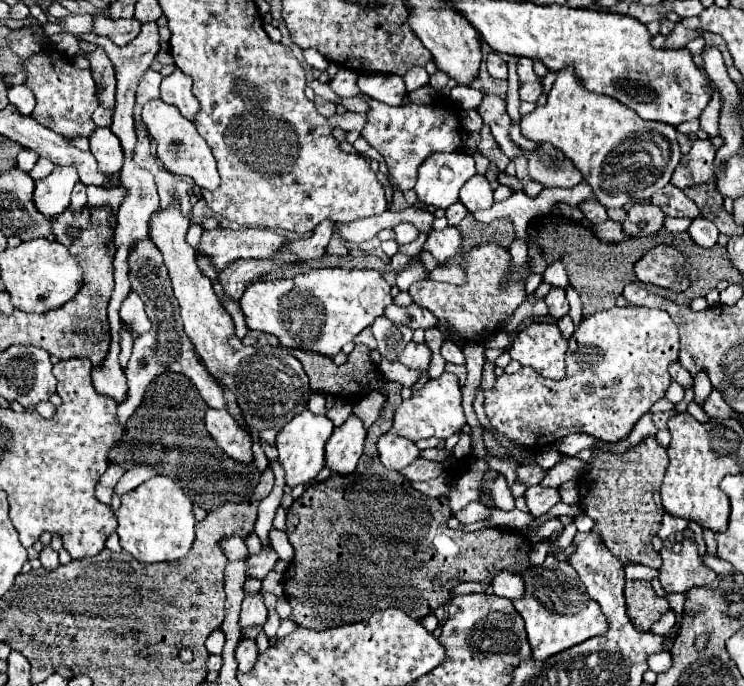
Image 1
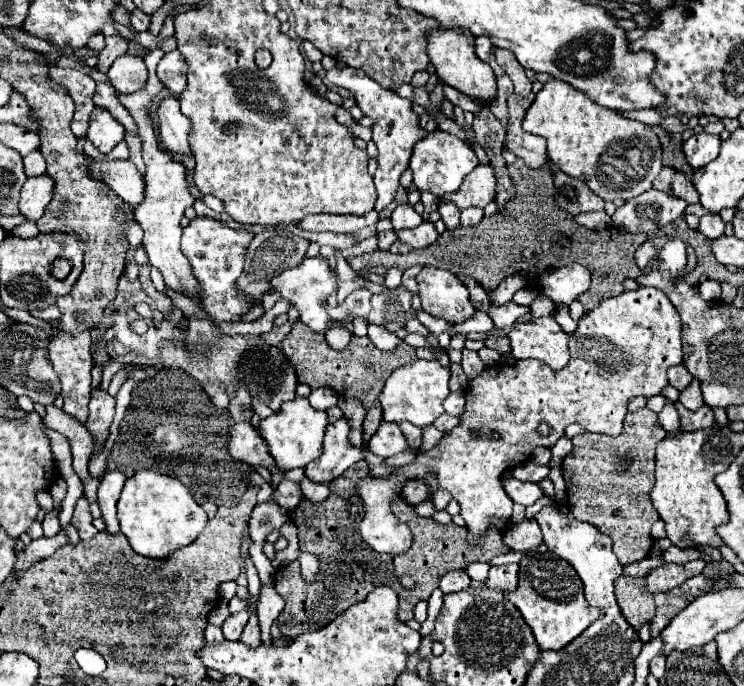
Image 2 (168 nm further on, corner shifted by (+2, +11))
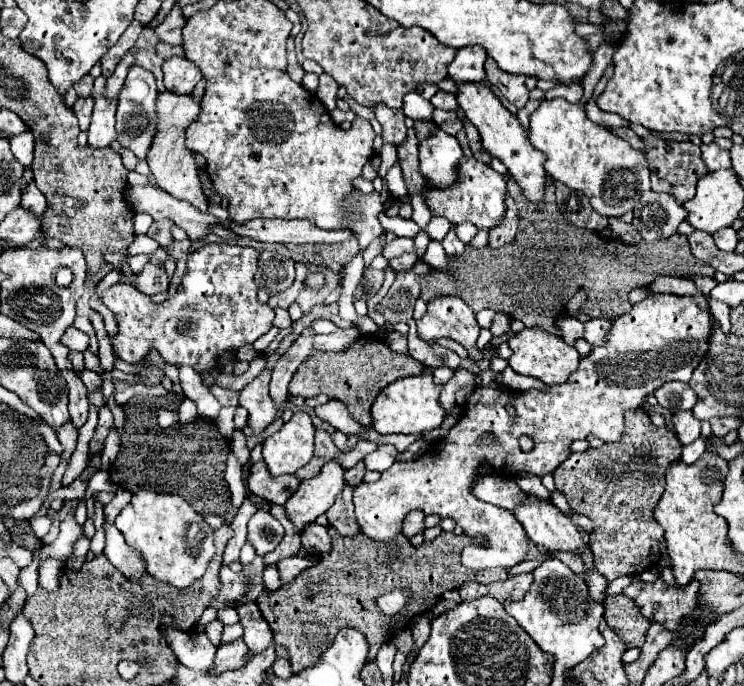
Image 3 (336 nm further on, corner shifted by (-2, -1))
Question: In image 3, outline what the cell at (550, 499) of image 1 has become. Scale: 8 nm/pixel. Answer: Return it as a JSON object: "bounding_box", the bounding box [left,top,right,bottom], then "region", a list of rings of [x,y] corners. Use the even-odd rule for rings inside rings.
{"bounding_box":[474,474,528,510],"region":[[[494,474],[478,478],[478,482],[474,484],[474,494],[478,498],[482,498],[484,502],[490,502],[490,504],[506,508],[506,510],[514,510],[518,506],[528,504],[526,492],[512,478],[506,480],[502,476],[494,476]]]}

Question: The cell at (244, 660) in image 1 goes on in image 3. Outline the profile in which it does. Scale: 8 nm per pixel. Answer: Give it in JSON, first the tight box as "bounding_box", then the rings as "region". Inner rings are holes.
{"bounding_box":[236,602,272,654],"region":[[[248,602],[236,608],[240,622],[244,626],[244,642],[252,654],[264,652],[272,644],[272,630],[264,620],[256,602]]]}

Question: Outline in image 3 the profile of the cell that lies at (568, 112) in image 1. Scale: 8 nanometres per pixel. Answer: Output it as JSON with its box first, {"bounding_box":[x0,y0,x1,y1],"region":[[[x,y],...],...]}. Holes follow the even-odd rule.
{"bounding_box":[530,42,650,216],"region":[[[603,42],[594,54],[594,64],[584,77],[582,82],[585,91],[580,102],[572,104],[564,98],[556,98],[556,100],[542,100],[538,110],[530,116],[530,142],[536,150],[546,154],[546,162],[544,168],[548,172],[548,176],[552,176],[554,180],[566,184],[570,190],[578,190],[584,196],[588,196],[592,208],[602,214],[602,216],[622,216],[624,212],[632,210],[640,196],[644,192],[650,190],[650,166],[644,154],[640,154],[640,150],[634,150],[626,140],[618,138],[612,130],[594,124],[588,116],[584,107],[589,99],[593,96],[596,84],[603,75],[604,70],[612,61],[612,56],[617,50],[615,42]]]}

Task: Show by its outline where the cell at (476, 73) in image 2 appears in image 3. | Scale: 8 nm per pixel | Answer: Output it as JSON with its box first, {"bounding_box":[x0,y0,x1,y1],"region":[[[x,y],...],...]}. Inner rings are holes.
{"bounding_box":[456,82,546,202],"region":[[[460,82],[456,100],[458,100],[460,108],[464,110],[466,118],[478,128],[484,148],[508,168],[508,172],[520,184],[520,188],[528,196],[528,200],[532,200],[532,202],[542,200],[544,184],[546,184],[544,154],[540,150],[532,148],[532,144],[528,142],[528,132],[520,126],[518,118],[510,110],[504,108],[500,98],[484,82],[472,82],[472,84]]]}

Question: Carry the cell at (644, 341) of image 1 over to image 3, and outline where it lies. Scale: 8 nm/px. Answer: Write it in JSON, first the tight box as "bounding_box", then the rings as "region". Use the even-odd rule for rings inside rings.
{"bounding_box":[354,294,710,570],"region":[[[650,294],[642,302],[634,304],[630,312],[618,316],[612,320],[612,328],[606,334],[606,342],[602,346],[594,346],[588,356],[580,360],[578,370],[564,382],[548,386],[546,390],[530,388],[524,392],[512,392],[504,386],[488,388],[478,386],[470,394],[470,398],[464,404],[464,414],[456,422],[456,426],[448,432],[446,438],[432,442],[428,450],[410,462],[396,462],[392,468],[388,468],[378,482],[362,482],[354,490],[354,508],[356,508],[356,522],[360,526],[360,532],[366,534],[370,540],[384,544],[386,556],[390,562],[398,560],[400,552],[394,550],[394,538],[402,532],[402,520],[410,510],[422,510],[424,514],[440,514],[442,518],[452,518],[466,536],[486,538],[488,546],[472,544],[462,550],[462,564],[472,570],[484,570],[484,568],[512,568],[518,562],[526,560],[528,552],[528,540],[524,528],[518,524],[516,516],[504,508],[494,508],[488,502],[482,502],[474,496],[472,486],[480,478],[480,468],[494,468],[504,476],[518,476],[522,472],[528,474],[546,474],[554,472],[568,456],[570,456],[570,444],[574,440],[584,440],[586,436],[594,434],[602,442],[620,442],[624,434],[624,412],[626,410],[640,410],[646,402],[648,394],[654,394],[660,384],[670,380],[682,380],[688,382],[696,364],[704,358],[706,346],[708,346],[708,328],[710,318],[706,312],[700,312],[696,300],[682,298],[682,296],[666,296],[666,294]],[[506,404],[512,404],[516,410],[516,420],[512,420],[506,412]],[[482,432],[492,432],[496,438],[500,438],[500,444],[478,444],[478,438]],[[520,434],[526,434],[534,440],[534,448],[530,452],[520,450],[518,438]]]}

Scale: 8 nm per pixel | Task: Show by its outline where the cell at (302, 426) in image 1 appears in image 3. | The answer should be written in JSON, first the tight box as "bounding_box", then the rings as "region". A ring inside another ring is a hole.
{"bounding_box":[262,410,316,476],"region":[[[300,410],[282,426],[282,430],[278,430],[270,438],[266,438],[262,454],[264,454],[264,462],[270,470],[270,474],[272,476],[294,474],[302,466],[306,466],[314,458],[314,434],[316,434],[316,426],[312,424],[312,418]]]}

